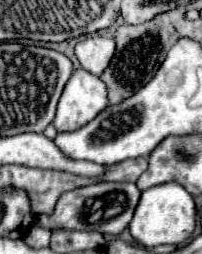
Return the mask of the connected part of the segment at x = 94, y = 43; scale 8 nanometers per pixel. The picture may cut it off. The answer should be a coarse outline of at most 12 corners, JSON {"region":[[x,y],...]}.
{"region":[[85,37],[75,45],[81,67],[101,75],[115,55],[115,41]]}

